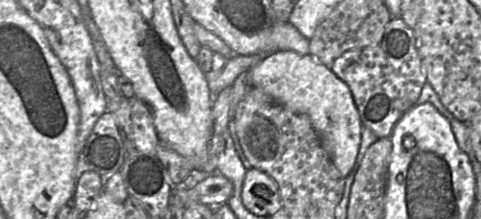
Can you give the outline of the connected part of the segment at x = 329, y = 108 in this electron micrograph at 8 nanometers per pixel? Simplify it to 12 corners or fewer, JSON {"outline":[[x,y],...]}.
{"outline":[[278,51],[249,71],[306,116],[345,178],[362,121],[348,85],[310,54]]}

